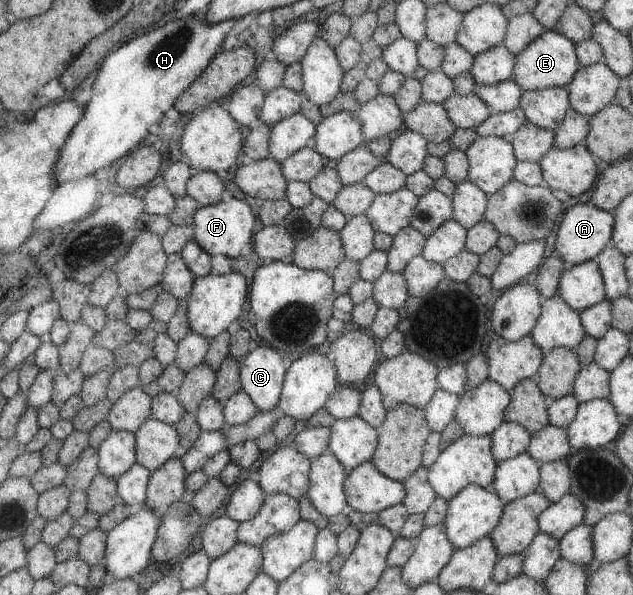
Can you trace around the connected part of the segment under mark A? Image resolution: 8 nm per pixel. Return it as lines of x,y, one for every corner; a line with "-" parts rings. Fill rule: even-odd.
577,203
567,209
558,223
551,256
562,259
567,267
583,263
594,258
603,249
610,238
614,217
611,213
597,209
588,203

